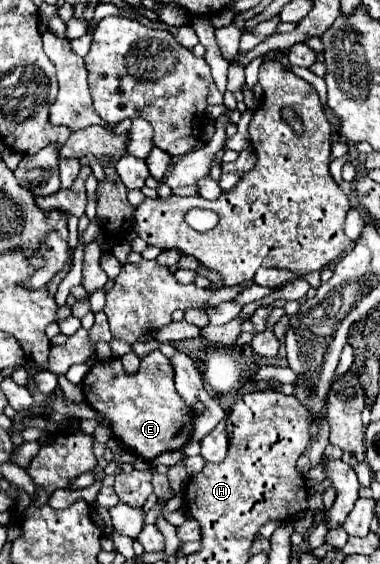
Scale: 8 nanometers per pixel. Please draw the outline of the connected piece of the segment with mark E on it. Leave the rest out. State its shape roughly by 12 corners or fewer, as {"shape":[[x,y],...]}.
{"shape":[[98,360],[86,402],[150,462],[192,438],[170,360]]}

